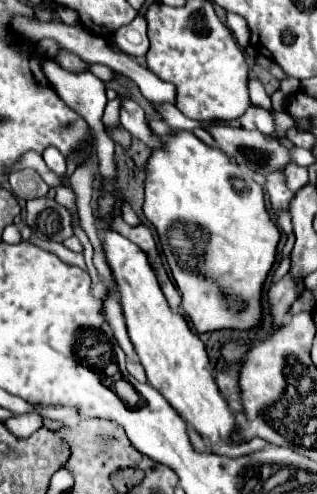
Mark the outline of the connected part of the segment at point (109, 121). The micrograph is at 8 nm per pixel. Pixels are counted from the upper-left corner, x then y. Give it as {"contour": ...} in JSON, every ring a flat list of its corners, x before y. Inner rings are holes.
{"contour":[[119,94,115,100,107,102,107,108,105,108,105,114,103,114,103,124,105,124,105,126,115,126,115,124,119,124,121,102,123,102,123,96,121,96,121,94]]}

